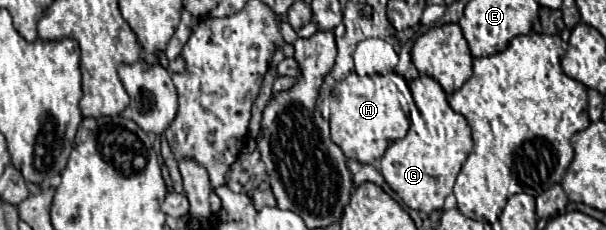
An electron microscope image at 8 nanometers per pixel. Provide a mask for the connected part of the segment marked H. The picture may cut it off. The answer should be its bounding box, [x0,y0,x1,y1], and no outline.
[330,75,410,163]

